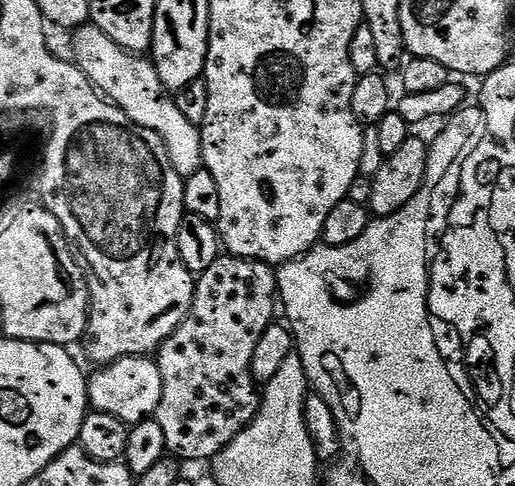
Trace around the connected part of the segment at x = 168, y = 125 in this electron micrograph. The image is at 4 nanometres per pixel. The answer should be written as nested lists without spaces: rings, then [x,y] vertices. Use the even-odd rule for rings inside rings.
[[[87,22],[81,28],[73,29],[75,63],[78,69],[90,79],[90,83],[102,93],[105,99],[115,104],[136,126],[144,126],[144,130],[152,130],[164,142],[168,150],[168,158],[183,178],[196,174],[203,168],[202,163],[202,129],[199,125],[188,122],[184,114],[180,114],[177,99],[166,91],[160,82],[153,63],[141,55],[126,52],[108,34],[104,34]]]

